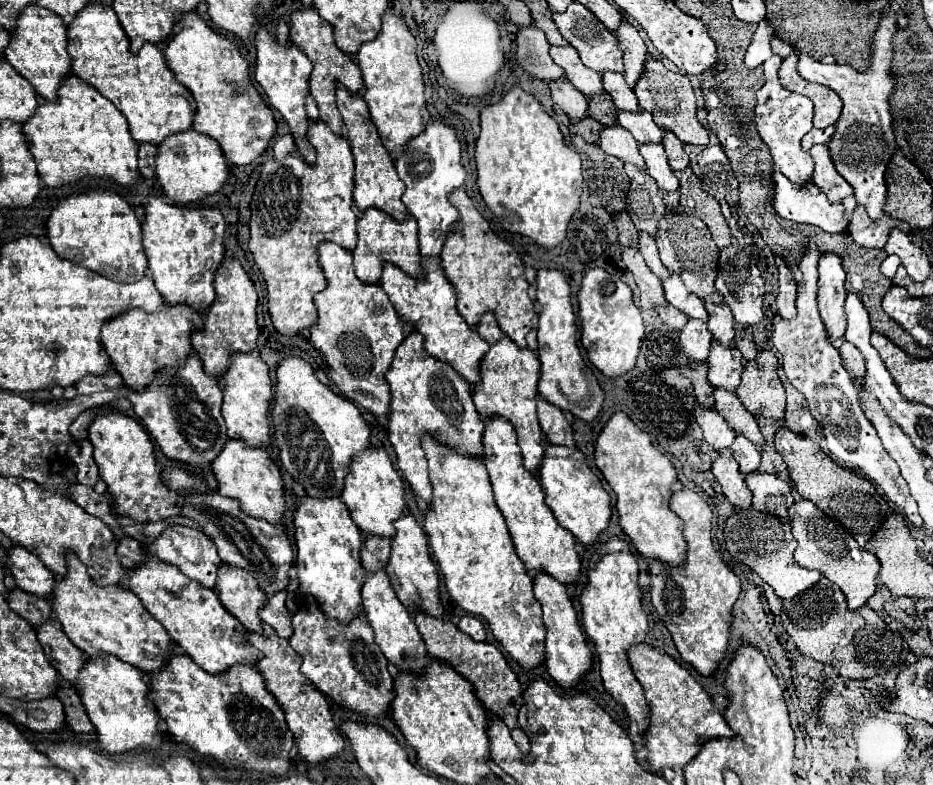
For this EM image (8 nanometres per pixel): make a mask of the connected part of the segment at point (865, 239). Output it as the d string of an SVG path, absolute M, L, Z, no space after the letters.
M857 205L855 215L853 215L847 231L857 245L884 250L891 227L899 227L901 231L909 233L909 227L903 221L897 221L897 219L891 219L891 217L883 217L879 221L873 221L867 215L867 211L861 205Z

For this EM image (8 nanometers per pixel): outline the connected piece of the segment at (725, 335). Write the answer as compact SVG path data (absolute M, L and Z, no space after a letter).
M705 303L705 309L709 313L709 331L713 333L713 339L719 341L719 345L733 345L733 333L735 333L735 321L733 321L733 313L731 309L723 303L723 305L713 305L713 303Z

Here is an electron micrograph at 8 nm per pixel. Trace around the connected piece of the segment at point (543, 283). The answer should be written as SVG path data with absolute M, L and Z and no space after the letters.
M539 269L537 271L537 303L541 305L537 343L539 343L539 395L559 409L571 411L583 421L593 421L603 405L603 391L581 357L577 347L577 325L571 307L571 291L565 275L557 269Z

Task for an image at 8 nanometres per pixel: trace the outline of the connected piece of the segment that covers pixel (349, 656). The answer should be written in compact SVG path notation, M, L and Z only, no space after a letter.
M307 597L305 607L293 615L293 635L289 637L291 647L301 655L301 673L313 681L313 685L329 695L333 701L343 703L349 709L365 713L369 717L377 717L389 711L389 703L393 699L391 685L393 675L389 669L387 657L381 653L379 645L373 639L373 629L369 621L359 615L351 619L351 623L339 623L327 617L321 605Z

